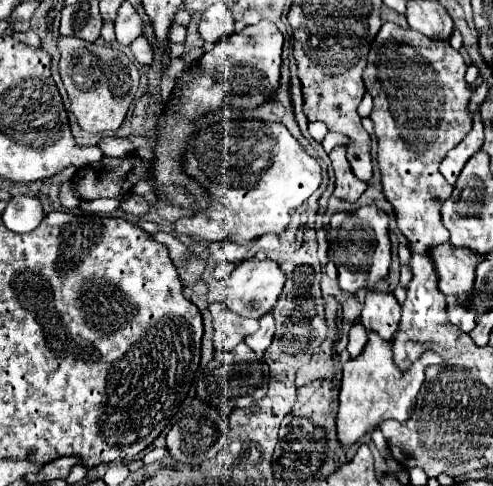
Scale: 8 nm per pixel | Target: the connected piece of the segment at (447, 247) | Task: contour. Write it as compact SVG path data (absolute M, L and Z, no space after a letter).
M451 243L439 245L431 251L439 273L439 289L467 305L473 297L473 281L477 269L477 255L471 249L453 247Z

